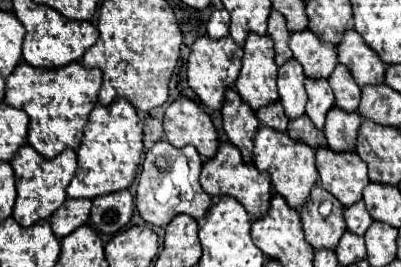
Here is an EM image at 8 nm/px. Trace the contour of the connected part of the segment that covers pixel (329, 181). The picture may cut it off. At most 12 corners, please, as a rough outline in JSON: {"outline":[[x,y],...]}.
{"outline":[[318,147],[320,185],[344,207],[370,179],[354,151]]}

